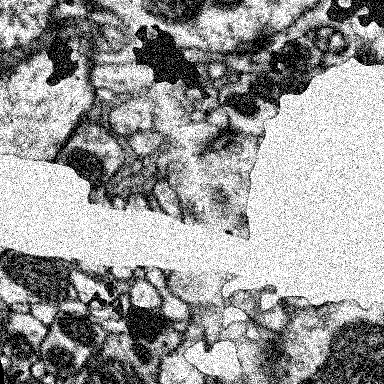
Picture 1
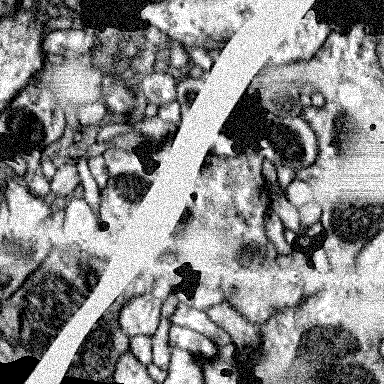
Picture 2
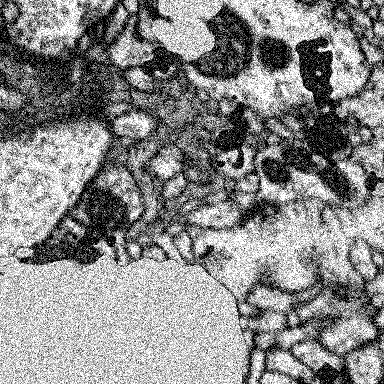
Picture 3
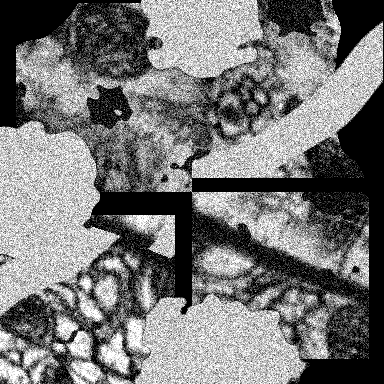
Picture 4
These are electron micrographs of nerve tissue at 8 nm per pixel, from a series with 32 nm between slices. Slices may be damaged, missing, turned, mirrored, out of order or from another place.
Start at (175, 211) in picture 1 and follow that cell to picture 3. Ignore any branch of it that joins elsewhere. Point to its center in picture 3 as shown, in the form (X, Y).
(184, 245)

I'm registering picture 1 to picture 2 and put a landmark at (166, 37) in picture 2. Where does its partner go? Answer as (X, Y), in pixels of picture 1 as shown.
(199, 51)

